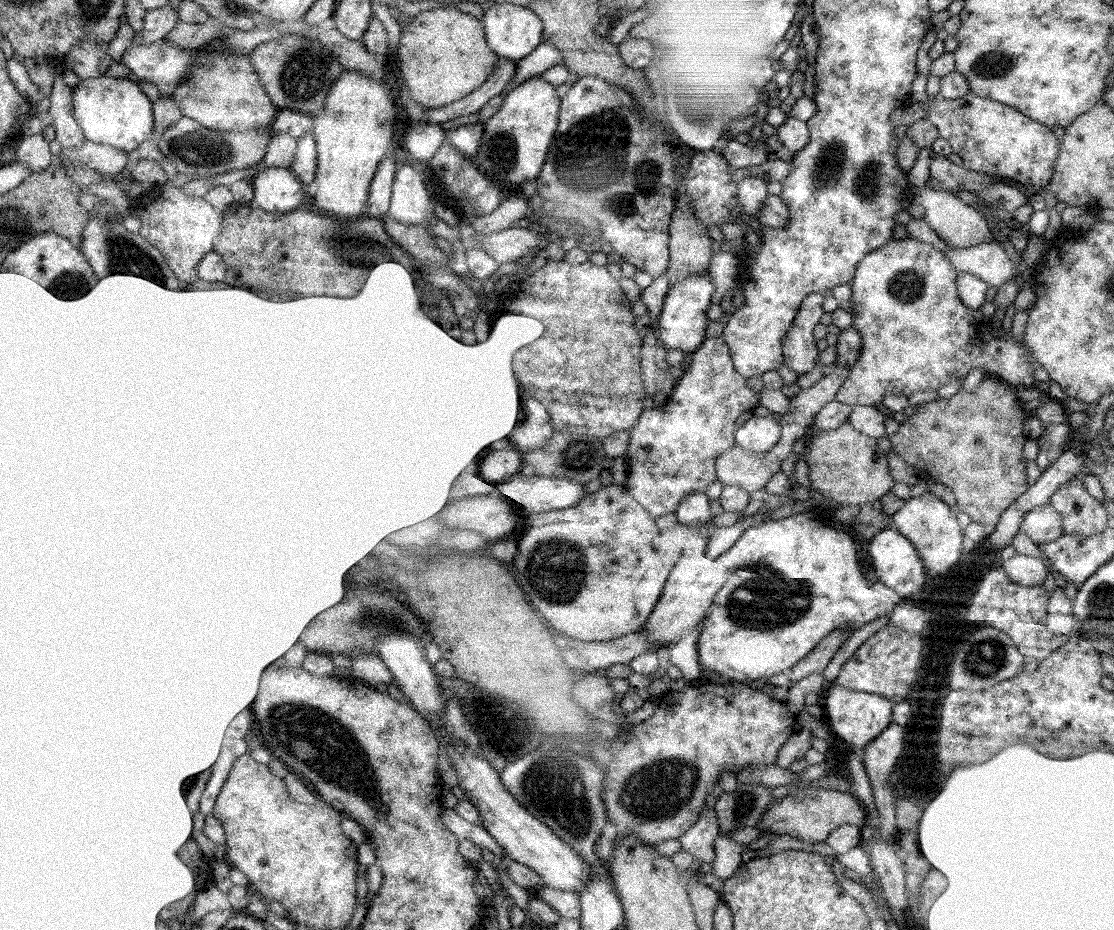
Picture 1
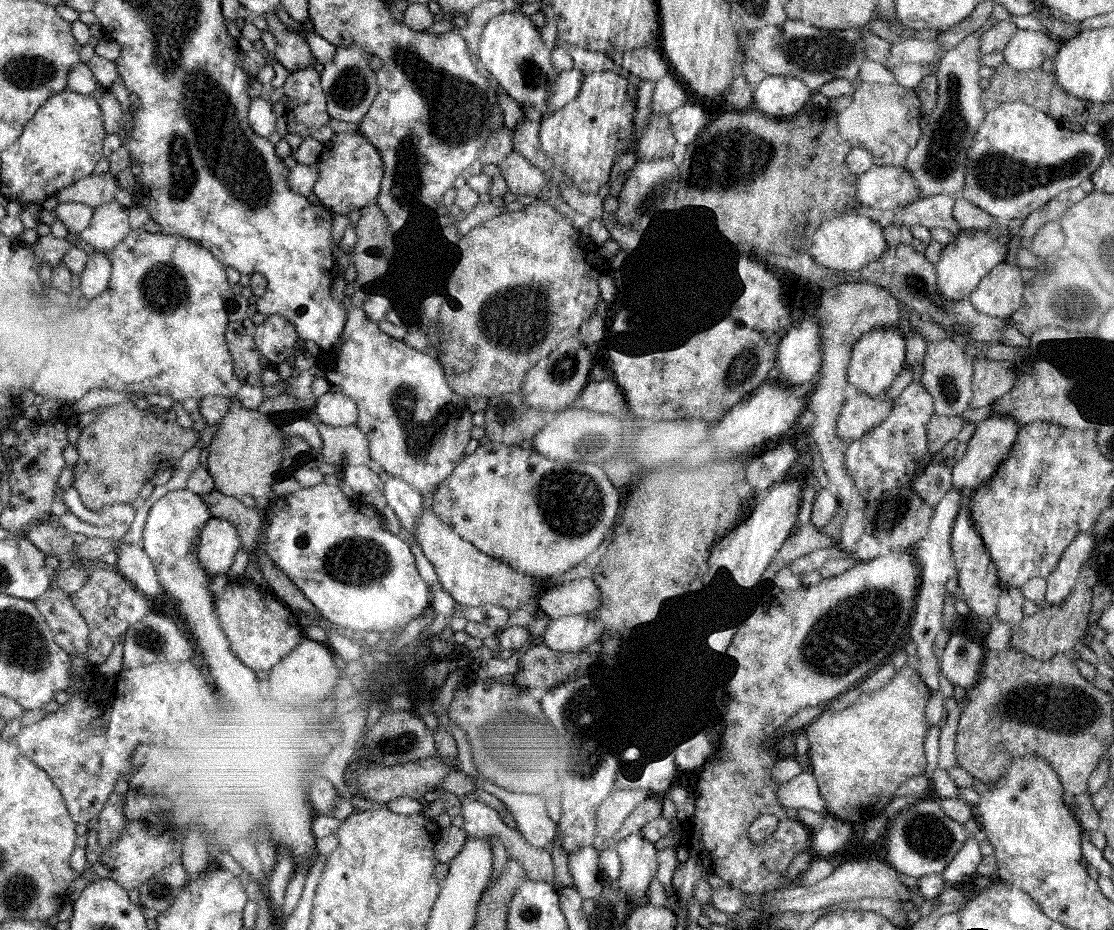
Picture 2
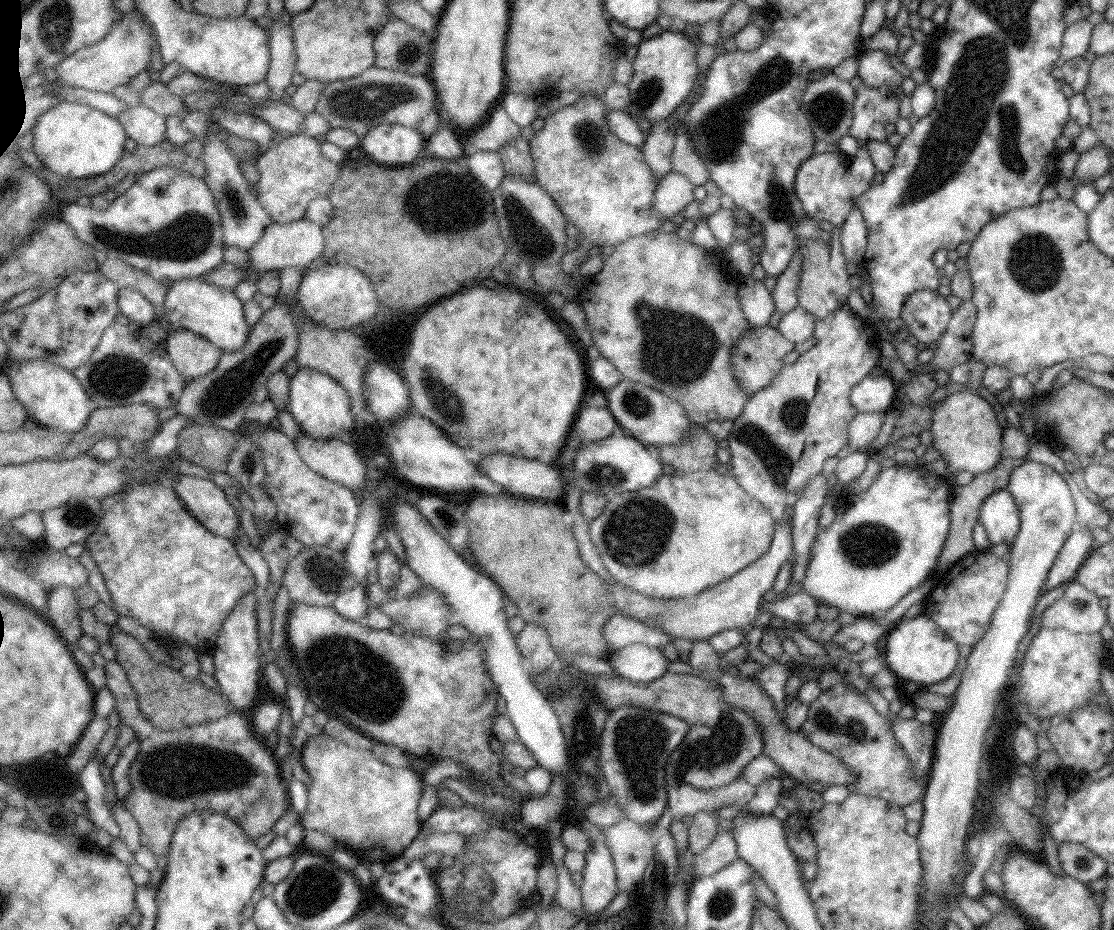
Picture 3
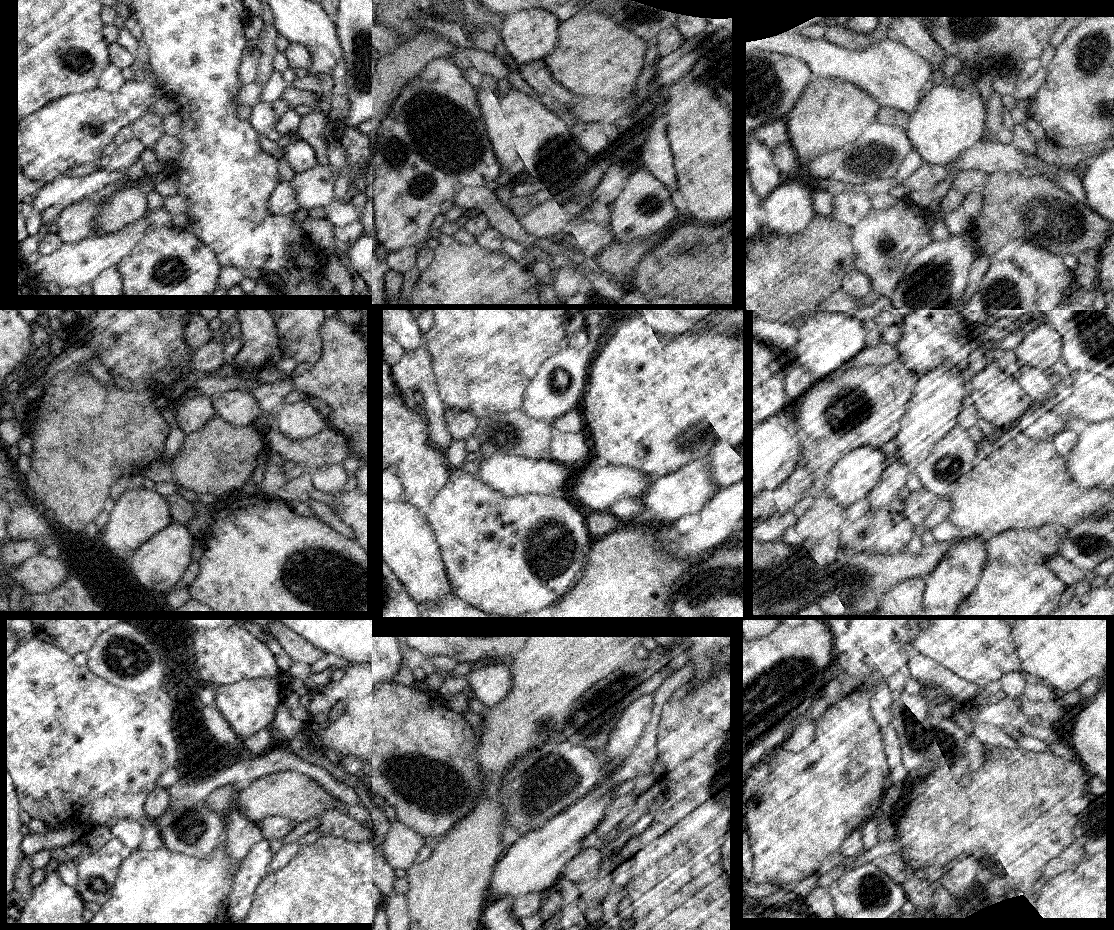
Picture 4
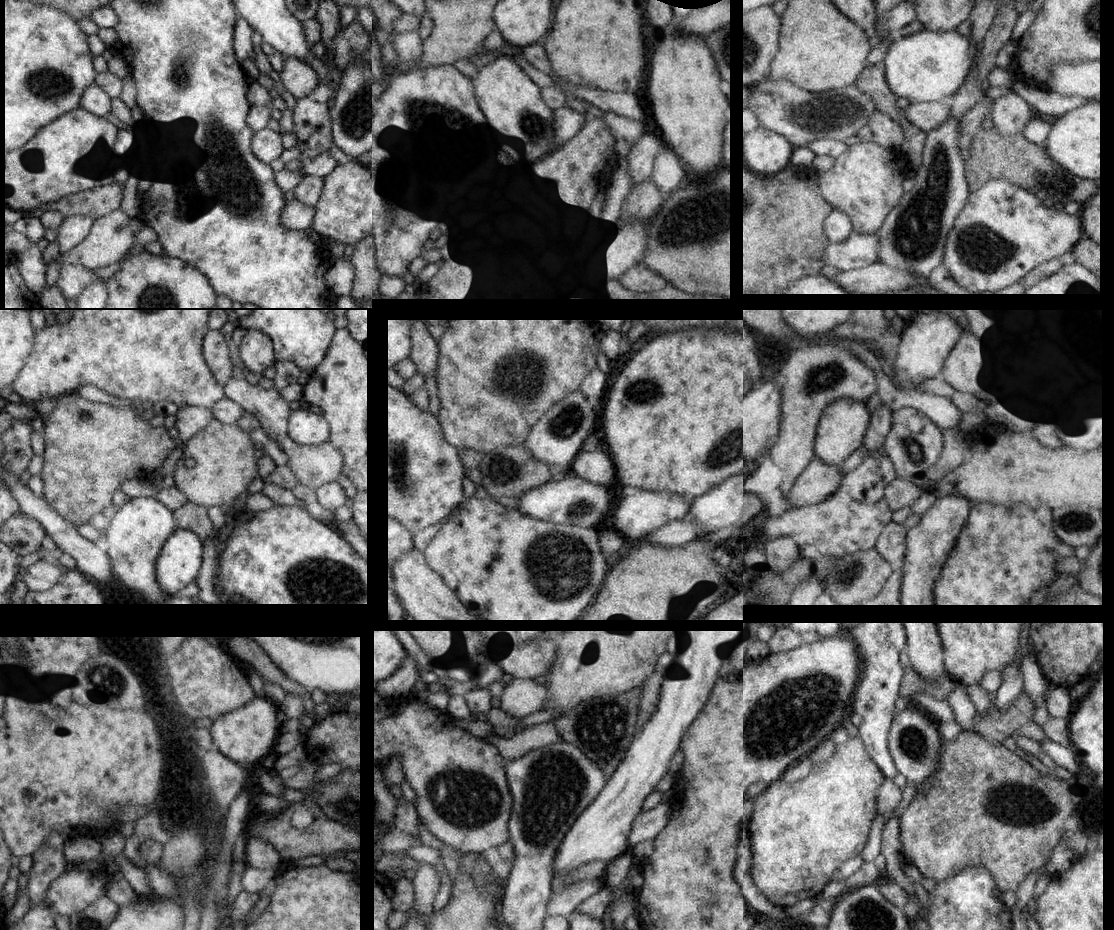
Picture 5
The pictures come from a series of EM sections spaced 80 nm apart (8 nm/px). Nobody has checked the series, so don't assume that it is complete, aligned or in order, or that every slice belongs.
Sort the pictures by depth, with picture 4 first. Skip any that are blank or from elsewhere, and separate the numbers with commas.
4, 1, 5, 2, 3

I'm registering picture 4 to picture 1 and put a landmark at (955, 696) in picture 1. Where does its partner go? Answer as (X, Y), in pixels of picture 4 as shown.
(154, 687)

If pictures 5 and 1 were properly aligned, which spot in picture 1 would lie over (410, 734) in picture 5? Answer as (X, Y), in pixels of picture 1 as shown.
(704, 727)

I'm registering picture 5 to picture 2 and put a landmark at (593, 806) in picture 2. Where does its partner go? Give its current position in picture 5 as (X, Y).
(543, 870)

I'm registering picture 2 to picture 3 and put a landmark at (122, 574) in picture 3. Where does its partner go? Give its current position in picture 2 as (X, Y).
(1086, 503)

